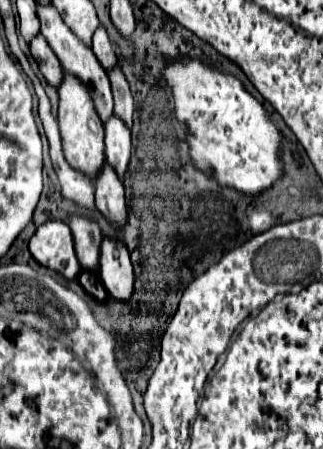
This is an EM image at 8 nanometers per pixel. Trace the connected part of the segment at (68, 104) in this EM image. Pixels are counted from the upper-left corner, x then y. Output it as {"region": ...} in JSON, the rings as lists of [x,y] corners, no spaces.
{"region":[[[64,71],[64,79],[58,87],[60,95],[60,107],[58,107],[58,123],[60,123],[60,135],[62,135],[62,147],[68,163],[72,167],[84,171],[90,179],[94,179],[96,169],[100,169],[100,161],[104,161],[104,127],[96,113],[96,107],[92,103],[92,93],[76,75]]]}

